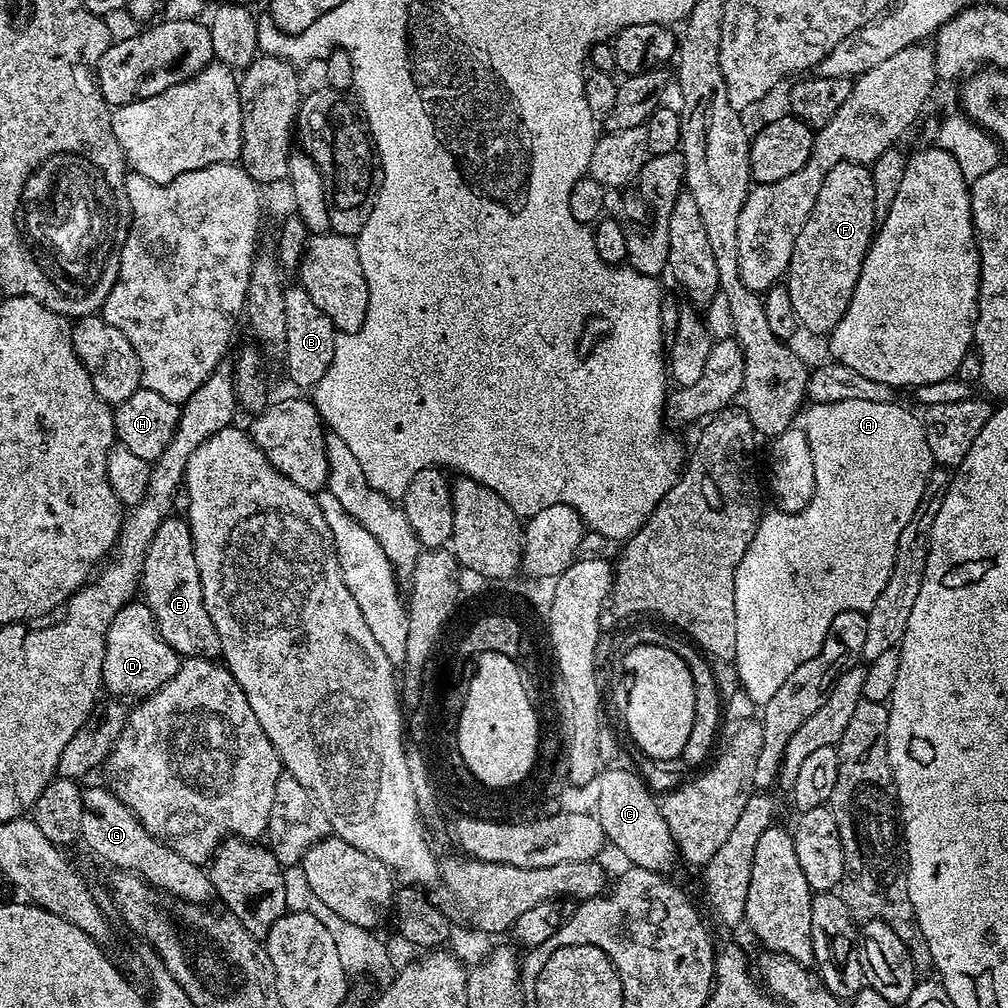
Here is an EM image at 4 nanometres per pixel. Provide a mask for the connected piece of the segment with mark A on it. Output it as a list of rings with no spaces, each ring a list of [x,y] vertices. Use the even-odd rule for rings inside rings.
[[[851,399],[829,404],[813,403],[807,409],[809,412],[806,431],[811,457],[814,460],[814,496],[810,500],[807,511],[822,511],[818,524],[814,526],[814,532],[816,532],[816,536],[827,534],[834,536],[836,548],[831,548],[832,556],[836,556],[836,550],[849,551],[852,554],[866,553],[880,556],[880,572],[876,572],[874,576],[872,576],[872,572],[868,572],[868,576],[860,576],[860,568],[848,568],[848,564],[844,564],[844,568],[832,568],[832,564],[824,564],[824,552],[826,551],[824,544],[808,544],[808,540],[800,540],[800,524],[788,524],[788,520],[780,520],[780,510],[765,511],[761,515],[760,525],[754,534],[754,542],[750,542],[746,554],[742,554],[742,562],[738,562],[738,570],[734,578],[734,610],[736,611],[736,633],[738,634],[734,667],[736,667],[737,674],[740,675],[739,687],[748,695],[749,701],[753,705],[763,706],[766,702],[770,702],[770,698],[774,698],[774,693],[781,688],[782,682],[786,682],[786,678],[790,678],[790,674],[794,674],[794,670],[798,670],[798,666],[802,666],[802,662],[810,662],[810,658],[814,658],[814,654],[818,654],[818,650],[822,650],[824,635],[826,630],[830,630],[830,622],[834,622],[834,614],[839,612],[867,613],[868,609],[874,606],[874,602],[878,602],[878,594],[882,594],[886,582],[890,582],[890,570],[894,566],[894,558],[898,550],[898,534],[902,534],[903,528],[914,518],[914,510],[918,510],[918,506],[922,502],[922,494],[926,490],[934,467],[930,446],[926,446],[923,419],[917,413],[915,416],[910,409],[903,408],[901,404],[900,402],[887,404],[886,402]]]

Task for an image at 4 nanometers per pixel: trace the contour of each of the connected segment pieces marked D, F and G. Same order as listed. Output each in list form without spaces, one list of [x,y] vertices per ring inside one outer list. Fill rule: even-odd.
[[[147,603],[127,604],[122,606],[122,610],[118,610],[118,614],[114,614],[114,622],[110,622],[110,630],[106,634],[103,687],[107,691],[109,688],[116,698],[151,696],[163,684],[170,682],[174,674],[178,674],[181,659],[162,638]]]
[[[843,160],[826,174],[826,182],[818,190],[814,210],[810,210],[810,218],[806,218],[806,226],[802,226],[798,242],[794,242],[794,254],[788,263],[786,287],[793,315],[804,332],[831,334],[834,326],[842,322],[877,227],[871,167]]]
[[[107,787],[83,789],[84,793],[84,813],[82,814],[82,826],[80,827],[80,840],[94,855],[100,860],[105,860],[108,864],[113,864],[121,873],[135,874],[144,879],[145,885],[158,888],[162,892],[169,892],[171,896],[177,896],[179,900],[184,900],[187,904],[198,904],[201,906],[209,903],[208,899],[213,899],[211,875],[201,865],[194,862],[186,862],[182,854],[174,854],[163,842],[154,839],[138,822],[138,818],[132,811],[124,805],[117,796]]]

